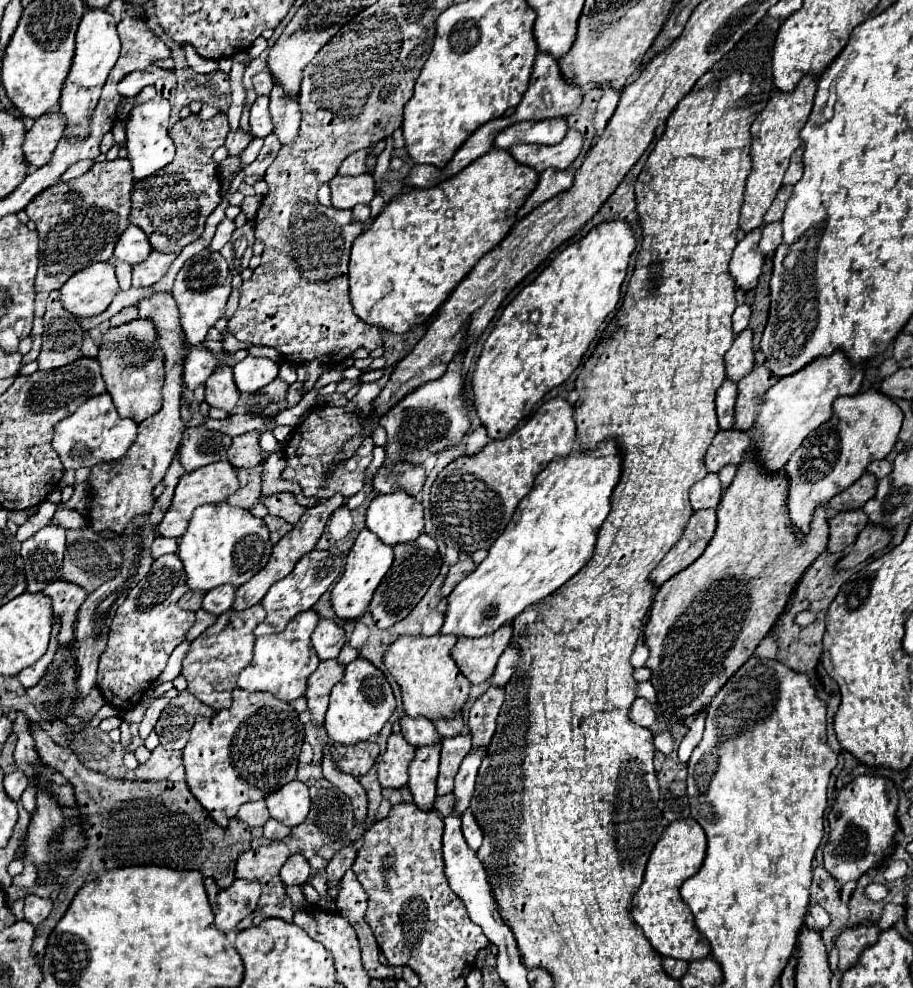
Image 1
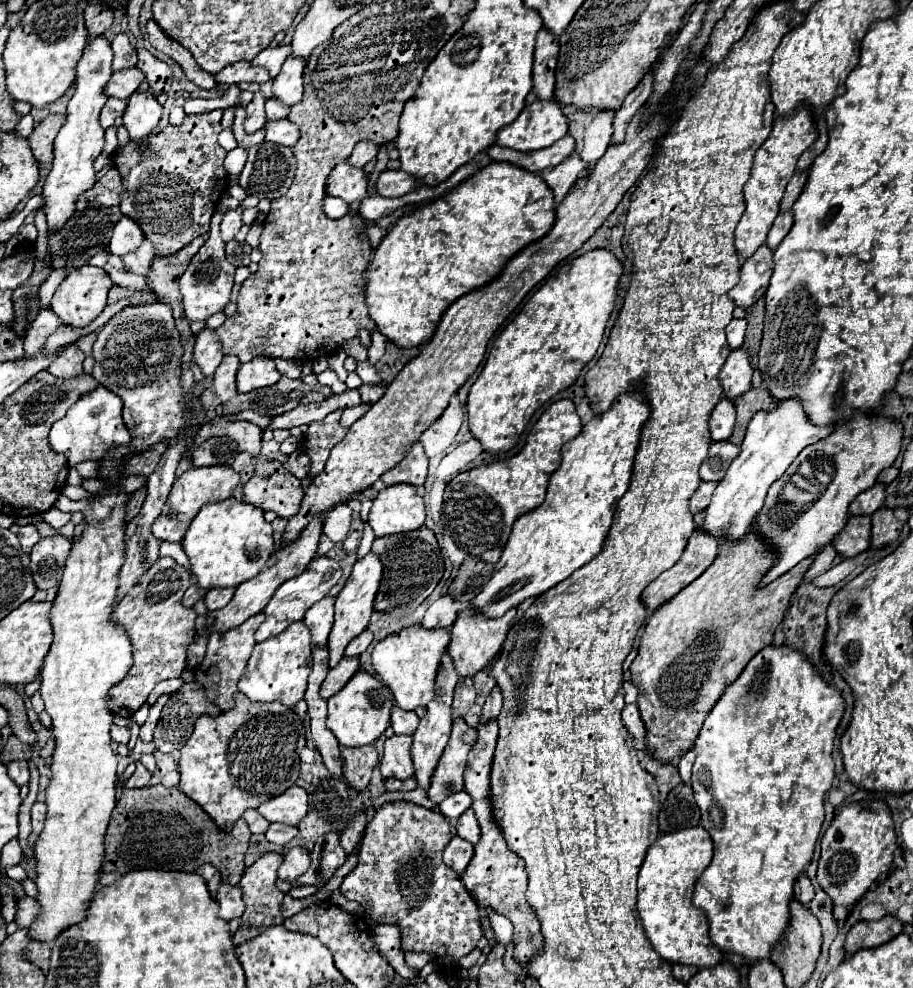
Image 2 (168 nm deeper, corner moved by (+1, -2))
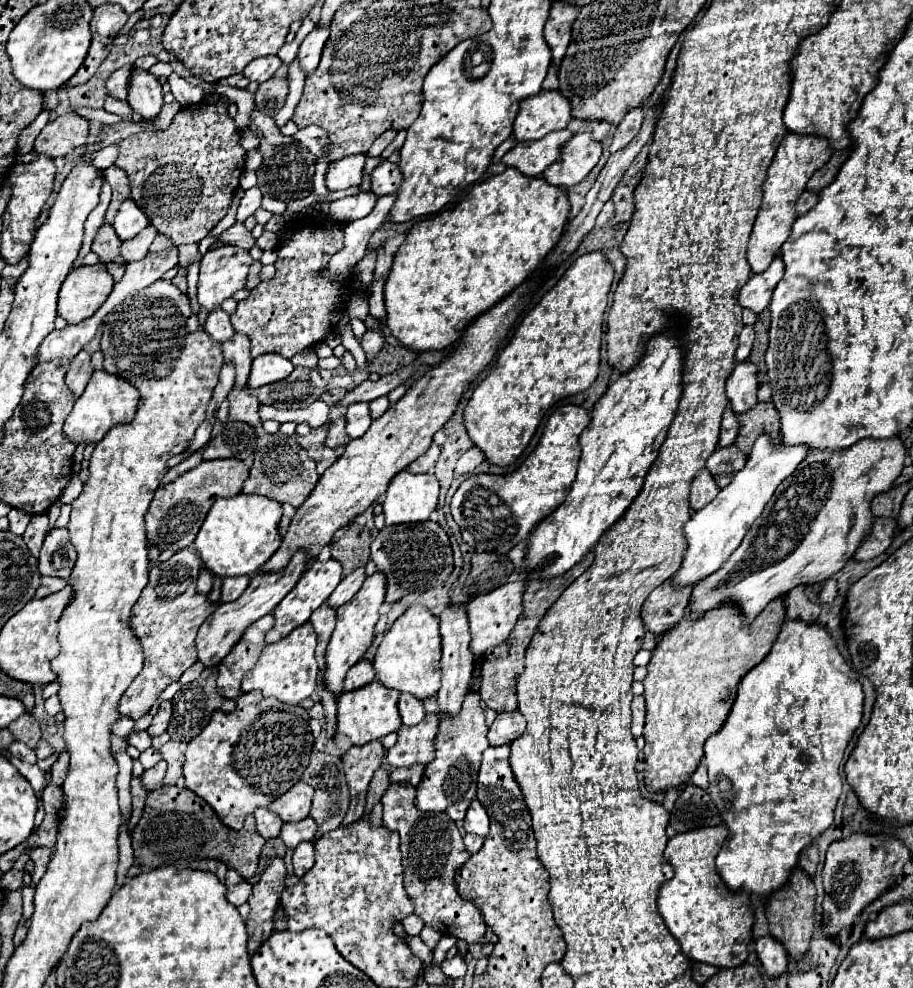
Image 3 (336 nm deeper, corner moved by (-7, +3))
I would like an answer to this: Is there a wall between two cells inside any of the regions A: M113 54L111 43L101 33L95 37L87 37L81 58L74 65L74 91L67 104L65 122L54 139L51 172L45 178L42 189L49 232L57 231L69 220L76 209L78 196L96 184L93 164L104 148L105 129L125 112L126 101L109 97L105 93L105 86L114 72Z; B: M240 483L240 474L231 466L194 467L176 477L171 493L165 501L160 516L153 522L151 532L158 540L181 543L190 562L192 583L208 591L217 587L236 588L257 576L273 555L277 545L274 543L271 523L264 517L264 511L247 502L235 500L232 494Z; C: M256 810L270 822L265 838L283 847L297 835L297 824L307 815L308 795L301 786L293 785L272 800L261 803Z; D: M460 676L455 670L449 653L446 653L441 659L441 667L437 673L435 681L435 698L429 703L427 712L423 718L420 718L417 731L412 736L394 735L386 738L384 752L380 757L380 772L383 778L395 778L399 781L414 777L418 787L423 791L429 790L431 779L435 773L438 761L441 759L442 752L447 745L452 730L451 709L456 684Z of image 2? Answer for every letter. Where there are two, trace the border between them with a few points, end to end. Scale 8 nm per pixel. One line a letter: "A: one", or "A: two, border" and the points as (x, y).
A: two, border (109, 98), (105, 101), (99, 112), (99, 124), (104, 129)
B: two, border (231, 497), (229, 496), (221, 501), (205, 503), (188, 524), (181, 542)
C: two, border (270, 823), (278, 821), (296, 827)
D: two, border (412, 737), (409, 752), (414, 776)

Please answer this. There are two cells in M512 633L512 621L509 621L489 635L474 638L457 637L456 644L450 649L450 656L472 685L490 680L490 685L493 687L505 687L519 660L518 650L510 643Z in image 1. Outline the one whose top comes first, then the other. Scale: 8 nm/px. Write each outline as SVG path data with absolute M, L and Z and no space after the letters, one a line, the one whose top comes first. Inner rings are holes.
M509 621L489 635L457 637L456 644L450 649L450 656L472 685L481 684L494 674L500 655L511 645L512 633L512 621Z
M508 645L506 650L500 655L500 659L494 669L494 674L490 677L490 685L502 688L509 682L519 660L519 652L514 645Z

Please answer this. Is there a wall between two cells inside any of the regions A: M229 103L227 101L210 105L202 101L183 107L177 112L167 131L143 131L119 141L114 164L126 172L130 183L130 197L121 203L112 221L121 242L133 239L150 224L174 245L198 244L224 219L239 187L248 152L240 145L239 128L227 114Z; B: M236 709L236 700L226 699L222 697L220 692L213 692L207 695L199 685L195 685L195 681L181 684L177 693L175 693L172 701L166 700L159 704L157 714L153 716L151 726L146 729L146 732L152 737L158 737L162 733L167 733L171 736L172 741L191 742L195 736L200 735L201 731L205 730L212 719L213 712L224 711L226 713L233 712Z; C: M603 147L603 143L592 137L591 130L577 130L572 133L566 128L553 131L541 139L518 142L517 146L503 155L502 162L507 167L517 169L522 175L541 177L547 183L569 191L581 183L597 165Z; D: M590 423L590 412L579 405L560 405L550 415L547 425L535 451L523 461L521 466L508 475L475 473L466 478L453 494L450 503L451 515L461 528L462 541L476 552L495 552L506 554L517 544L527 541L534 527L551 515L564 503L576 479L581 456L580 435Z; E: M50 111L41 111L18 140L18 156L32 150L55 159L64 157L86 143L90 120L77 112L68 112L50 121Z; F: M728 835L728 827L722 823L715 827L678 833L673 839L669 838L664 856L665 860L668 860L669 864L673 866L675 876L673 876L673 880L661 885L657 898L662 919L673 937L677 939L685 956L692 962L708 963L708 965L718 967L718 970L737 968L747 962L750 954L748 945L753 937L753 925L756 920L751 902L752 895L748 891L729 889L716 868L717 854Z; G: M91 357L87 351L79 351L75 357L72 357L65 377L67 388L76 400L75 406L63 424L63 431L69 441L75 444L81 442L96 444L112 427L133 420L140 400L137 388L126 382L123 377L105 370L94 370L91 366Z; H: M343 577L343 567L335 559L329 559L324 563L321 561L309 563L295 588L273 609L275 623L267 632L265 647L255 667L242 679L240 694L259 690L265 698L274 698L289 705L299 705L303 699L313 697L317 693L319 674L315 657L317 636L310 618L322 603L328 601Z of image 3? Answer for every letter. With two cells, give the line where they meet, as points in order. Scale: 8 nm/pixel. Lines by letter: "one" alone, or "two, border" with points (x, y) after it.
A: two, border (130, 195), (130, 198), (140, 208), (150, 223)
B: two, border (171, 701), (171, 718), (167, 725), (167, 730)
C: two, border (573, 133), (560, 147), (558, 157), (541, 176)
D: one
E: two, border (50, 122), (36, 136), (33, 143), (34, 149)
F: one
G: two, border (94, 370), (86, 384), (78, 398)
H: two, border (309, 622), (296, 626), (284, 637), (266, 644)

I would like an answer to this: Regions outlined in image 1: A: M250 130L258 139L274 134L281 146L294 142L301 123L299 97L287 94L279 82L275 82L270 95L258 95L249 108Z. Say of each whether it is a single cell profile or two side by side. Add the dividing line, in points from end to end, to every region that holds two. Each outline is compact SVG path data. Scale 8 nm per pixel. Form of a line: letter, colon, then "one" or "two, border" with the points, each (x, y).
A: two, border (269, 96), (268, 111), (273, 126), (273, 133)

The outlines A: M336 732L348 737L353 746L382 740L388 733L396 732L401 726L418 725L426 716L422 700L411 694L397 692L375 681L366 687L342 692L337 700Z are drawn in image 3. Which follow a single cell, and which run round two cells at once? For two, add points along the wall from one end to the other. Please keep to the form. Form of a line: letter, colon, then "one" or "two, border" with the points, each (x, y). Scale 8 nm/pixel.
A: two, border (400, 692), (396, 700), (396, 708), (403, 724)

